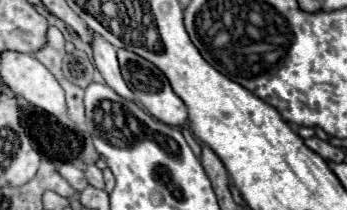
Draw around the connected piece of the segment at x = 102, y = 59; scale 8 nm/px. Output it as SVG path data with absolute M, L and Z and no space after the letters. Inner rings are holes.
M93 35L93 55L95 55L95 65L101 71L105 83L121 97L125 99L135 99L133 91L127 87L127 83L121 77L119 71L119 63L117 63L117 55L115 55L115 47L109 45L105 39L101 39L99 35Z

